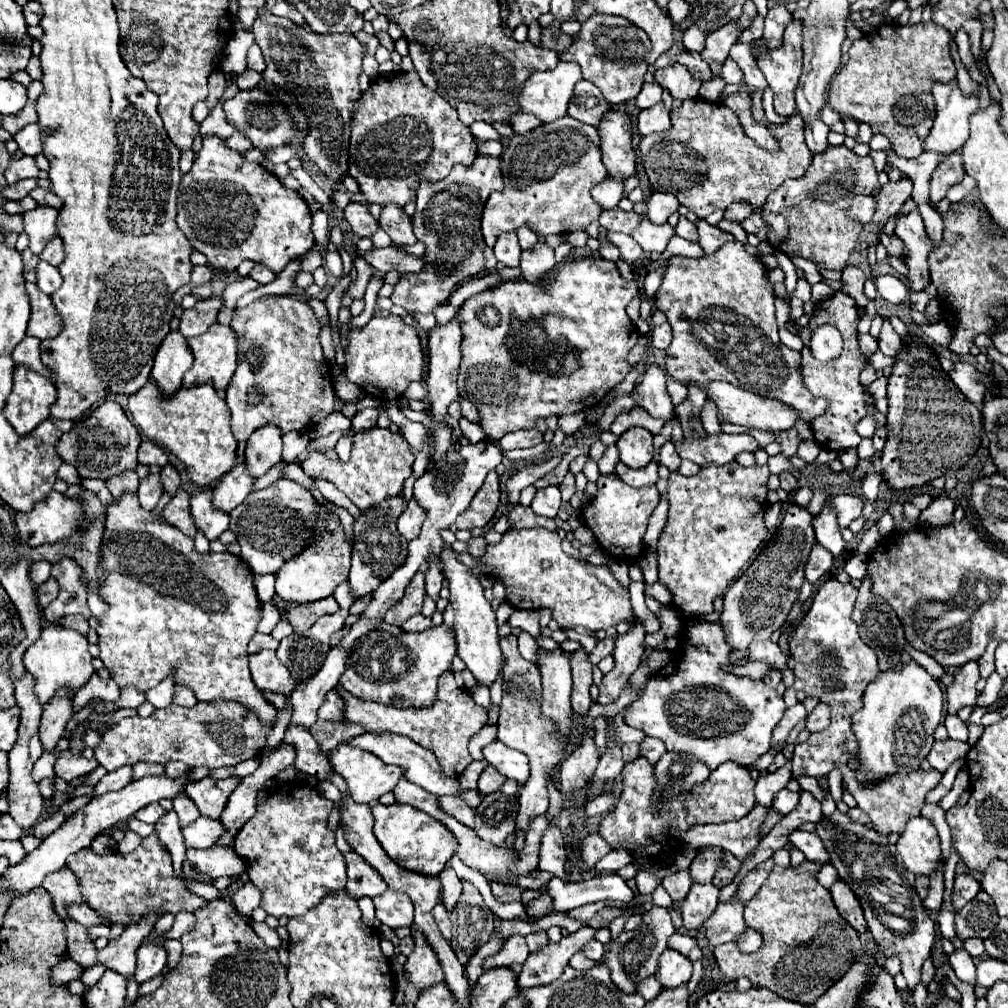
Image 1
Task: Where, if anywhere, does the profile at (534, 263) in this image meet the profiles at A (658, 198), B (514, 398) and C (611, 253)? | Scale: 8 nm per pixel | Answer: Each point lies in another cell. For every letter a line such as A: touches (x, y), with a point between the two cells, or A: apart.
A: apart
B: touches (532, 281)
C: apart

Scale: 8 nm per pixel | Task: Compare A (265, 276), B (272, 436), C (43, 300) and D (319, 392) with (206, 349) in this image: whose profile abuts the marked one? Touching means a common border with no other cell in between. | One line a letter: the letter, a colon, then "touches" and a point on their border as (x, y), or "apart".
A: apart
B: apart
C: apart
D: touches (236, 354)

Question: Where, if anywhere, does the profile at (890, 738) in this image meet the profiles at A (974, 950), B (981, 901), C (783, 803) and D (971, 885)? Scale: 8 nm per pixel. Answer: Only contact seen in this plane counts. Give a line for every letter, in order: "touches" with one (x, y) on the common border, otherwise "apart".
A: apart
B: apart
C: apart
D: apart

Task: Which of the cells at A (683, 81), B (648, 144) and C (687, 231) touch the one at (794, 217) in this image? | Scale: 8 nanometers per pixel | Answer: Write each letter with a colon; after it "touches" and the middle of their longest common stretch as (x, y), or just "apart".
A: apart
B: touches (787, 180)
C: apart

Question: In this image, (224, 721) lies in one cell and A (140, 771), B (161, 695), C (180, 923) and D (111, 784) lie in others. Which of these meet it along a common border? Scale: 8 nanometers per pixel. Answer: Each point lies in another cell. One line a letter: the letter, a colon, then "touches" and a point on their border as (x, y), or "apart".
A: touches (148, 762)
B: touches (164, 707)
C: apart
D: touches (119, 767)

